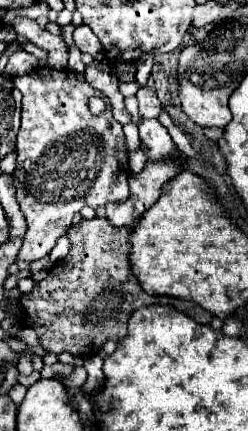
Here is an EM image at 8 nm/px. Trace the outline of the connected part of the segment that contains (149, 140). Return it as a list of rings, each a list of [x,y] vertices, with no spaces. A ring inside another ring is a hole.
[[[141,120],[139,134],[141,134],[141,144],[147,152],[147,158],[151,162],[159,162],[169,156],[179,158],[179,148],[173,144],[169,132],[165,130],[165,126],[159,124],[159,120]]]

